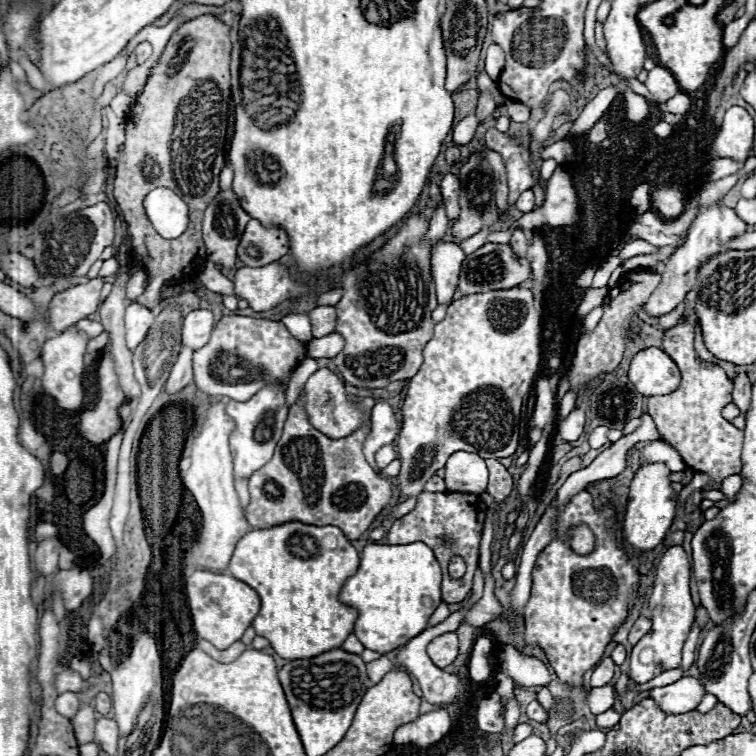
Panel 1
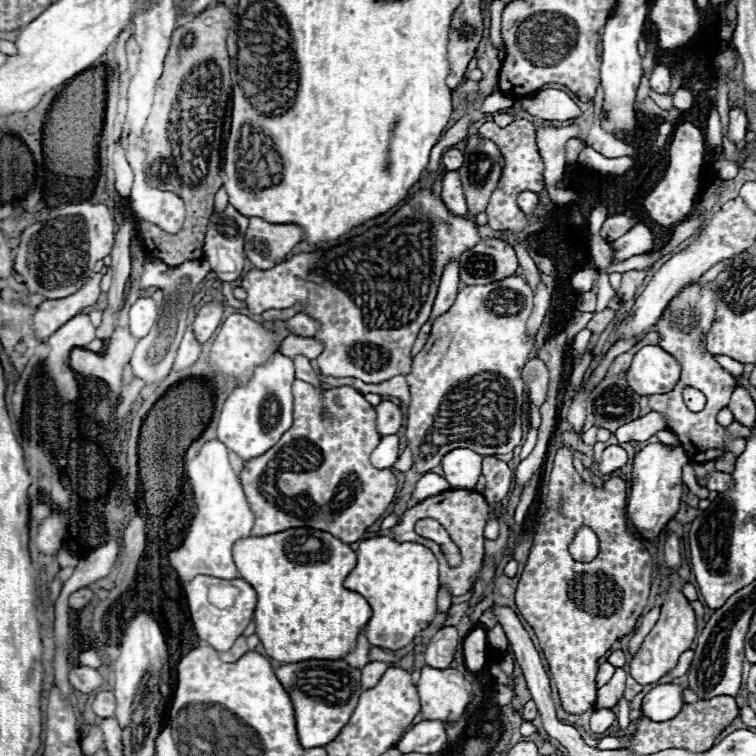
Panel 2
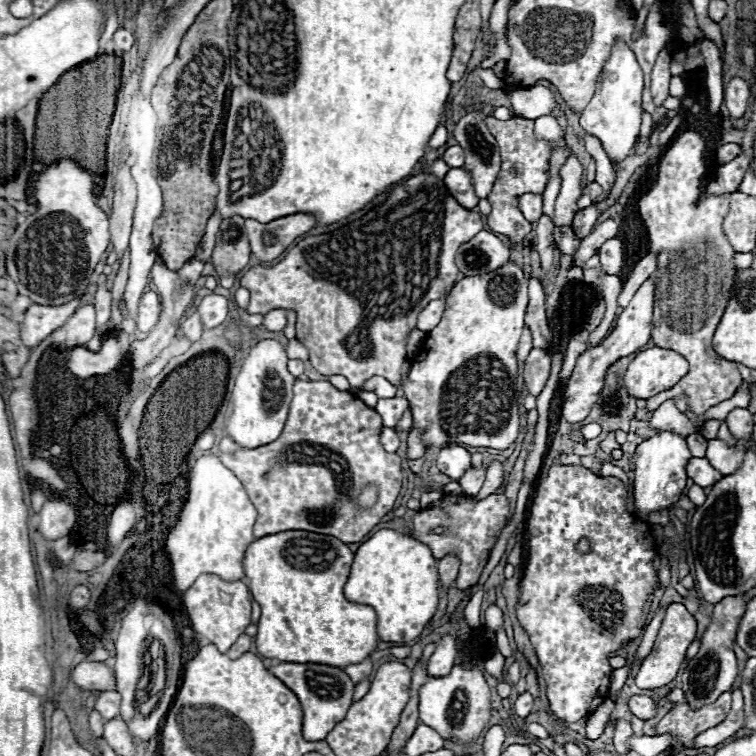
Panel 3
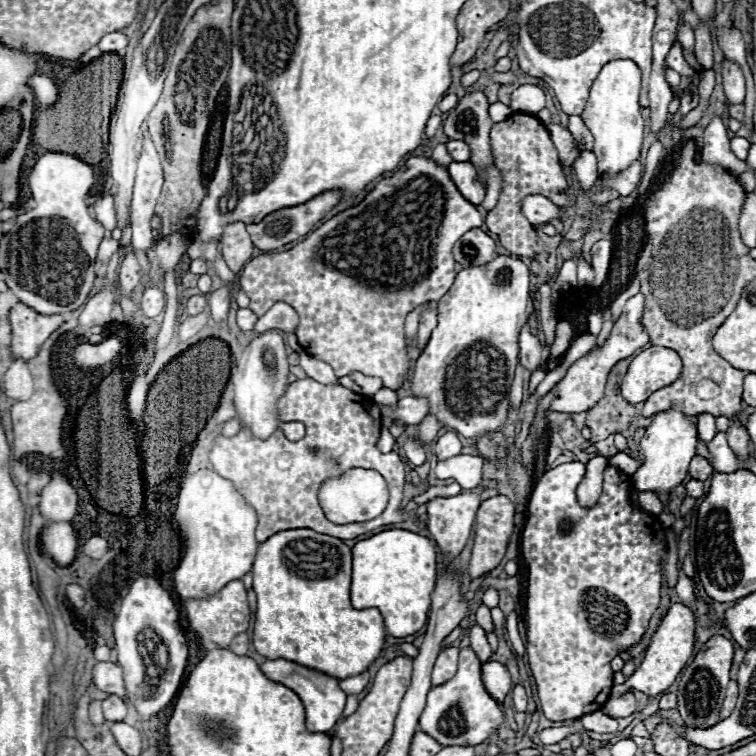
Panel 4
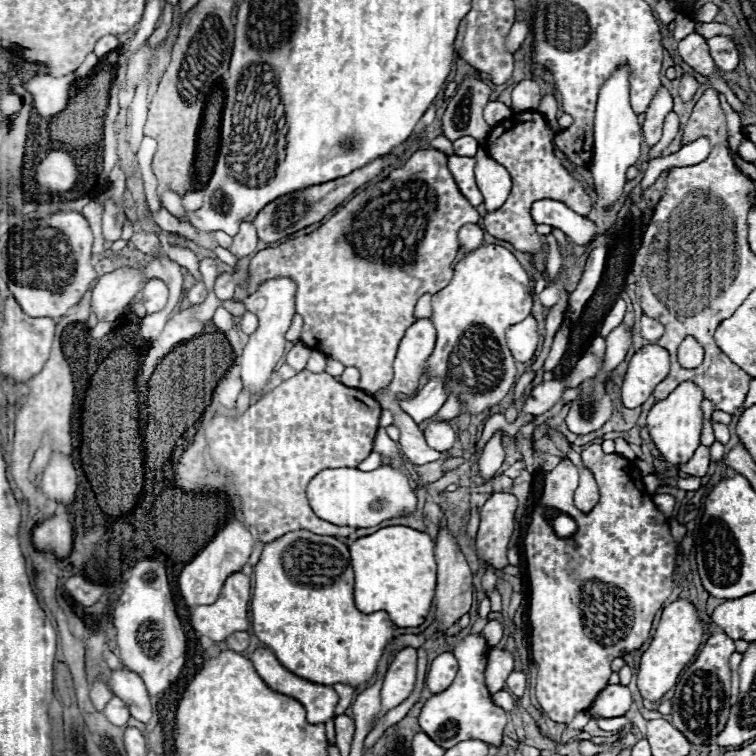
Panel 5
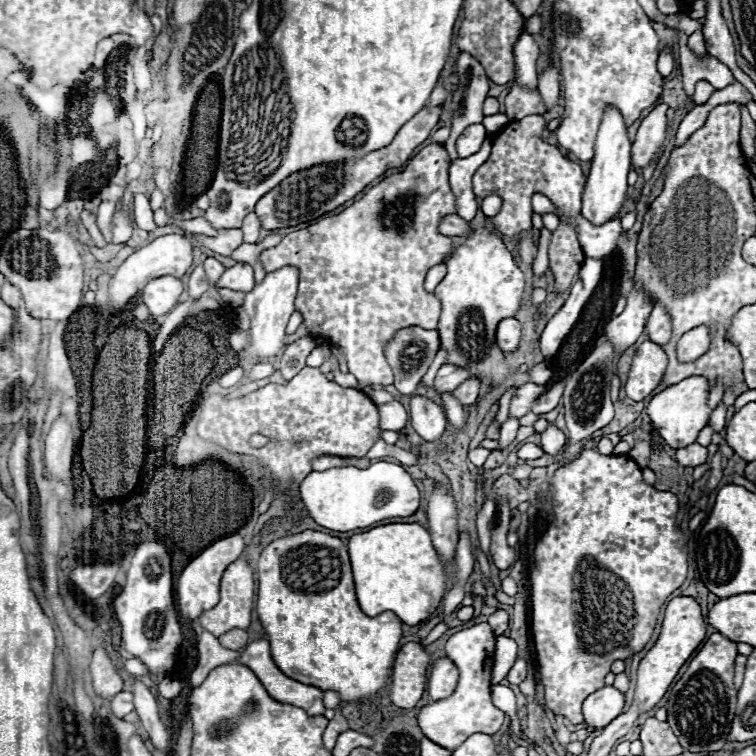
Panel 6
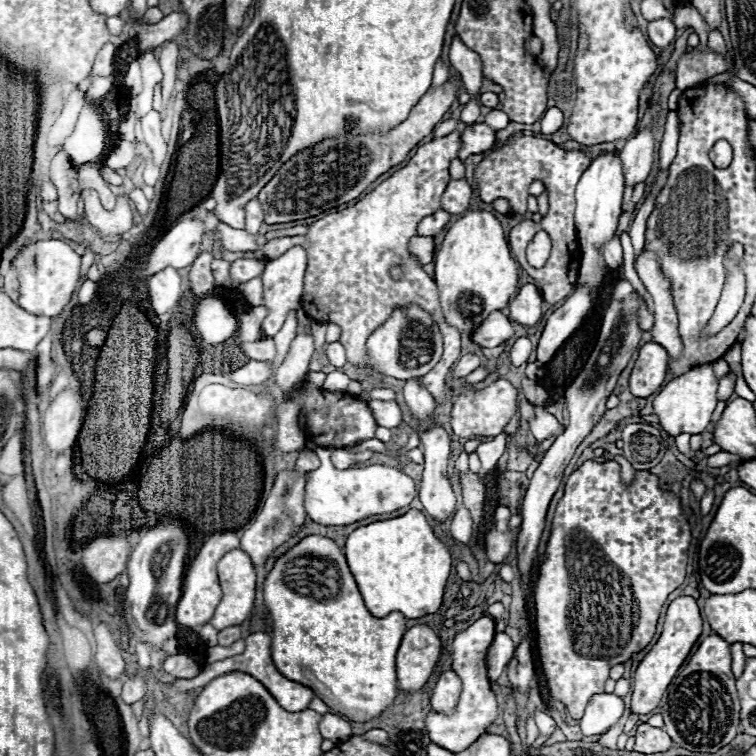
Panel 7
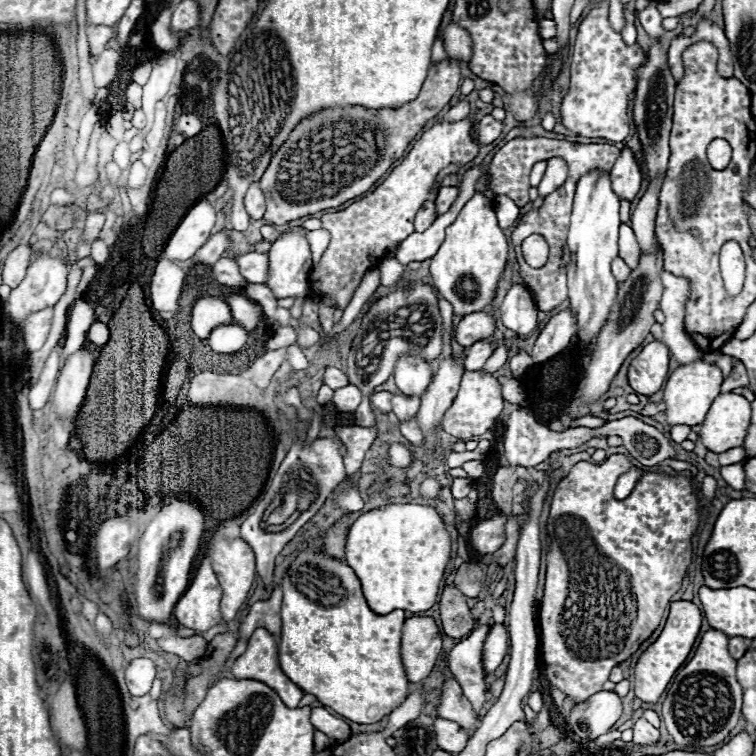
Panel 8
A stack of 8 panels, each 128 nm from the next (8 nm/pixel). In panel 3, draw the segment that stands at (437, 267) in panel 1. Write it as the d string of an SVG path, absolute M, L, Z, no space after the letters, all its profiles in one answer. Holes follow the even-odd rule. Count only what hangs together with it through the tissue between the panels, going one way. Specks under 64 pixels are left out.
M442 296L442 298L438 298L438 300L432 300L432 302L420 312L416 328L422 330L422 332L430 332L430 328L434 328L434 326L440 322L444 308L446 308L446 296Z

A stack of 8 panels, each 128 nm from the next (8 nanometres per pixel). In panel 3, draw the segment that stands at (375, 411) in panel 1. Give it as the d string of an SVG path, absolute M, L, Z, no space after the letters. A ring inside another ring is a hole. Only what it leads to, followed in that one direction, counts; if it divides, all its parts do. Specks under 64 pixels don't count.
M382 398L378 400L374 410L382 416L384 428L396 428L396 422L402 418L406 408L408 408L406 398Z

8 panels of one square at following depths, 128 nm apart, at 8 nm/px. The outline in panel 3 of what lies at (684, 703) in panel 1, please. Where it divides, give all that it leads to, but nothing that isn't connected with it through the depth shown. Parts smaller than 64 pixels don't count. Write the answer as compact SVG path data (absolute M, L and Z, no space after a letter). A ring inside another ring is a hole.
M632 696L628 706L630 706L632 714L642 718L642 720L650 720L658 714L658 702L648 698L648 696Z

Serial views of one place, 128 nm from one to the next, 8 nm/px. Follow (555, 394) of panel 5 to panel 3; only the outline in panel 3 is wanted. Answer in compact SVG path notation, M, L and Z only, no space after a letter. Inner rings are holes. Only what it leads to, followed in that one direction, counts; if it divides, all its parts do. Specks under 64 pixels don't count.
M646 280L640 290L634 294L632 302L624 308L624 312L618 316L614 330L608 334L608 338L604 338L598 346L586 350L580 358L578 364L566 384L566 398L562 404L562 414L566 414L566 420L570 424L578 424L582 422L592 406L598 400L600 390L604 388L604 374L606 370L620 358L634 354L636 350L640 350L648 340L650 340L650 332L652 332L652 310L654 310L654 280Z

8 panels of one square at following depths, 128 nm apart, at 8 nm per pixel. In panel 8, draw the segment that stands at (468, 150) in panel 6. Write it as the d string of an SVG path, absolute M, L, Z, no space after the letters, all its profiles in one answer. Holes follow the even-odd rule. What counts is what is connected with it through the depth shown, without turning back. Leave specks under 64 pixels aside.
M486 116L478 122L478 130L476 130L476 142L480 146L486 146L486 144L492 144L502 132L502 122L494 120L492 116Z

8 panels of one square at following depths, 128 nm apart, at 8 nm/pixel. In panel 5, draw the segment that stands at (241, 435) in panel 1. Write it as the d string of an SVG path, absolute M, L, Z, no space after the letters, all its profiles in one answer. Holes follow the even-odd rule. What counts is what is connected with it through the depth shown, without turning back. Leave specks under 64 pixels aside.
M274 278L274 280L264 282L252 296L242 300L246 310L254 312L260 320L258 330L254 334L250 334L244 354L240 356L242 384L244 384L244 388L250 390L250 394L254 398L260 398L264 394L264 388L270 382L276 364L284 358L284 350L286 350L284 334L294 316L294 294L296 294L296 284L290 278Z

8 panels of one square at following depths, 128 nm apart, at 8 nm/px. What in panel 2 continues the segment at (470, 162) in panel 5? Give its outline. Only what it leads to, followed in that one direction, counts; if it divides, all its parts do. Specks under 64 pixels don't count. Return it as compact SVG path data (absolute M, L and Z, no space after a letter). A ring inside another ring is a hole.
M446 172L442 178L442 200L450 214L454 216L466 216L466 200L462 192L462 182L458 172Z

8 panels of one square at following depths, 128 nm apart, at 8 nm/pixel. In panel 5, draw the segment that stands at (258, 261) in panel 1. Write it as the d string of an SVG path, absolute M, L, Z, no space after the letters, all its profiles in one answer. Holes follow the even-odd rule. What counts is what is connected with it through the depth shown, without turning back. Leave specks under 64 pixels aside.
M390 154L386 158L370 162L368 166L364 166L360 170L354 170L352 174L348 174L344 178L336 178L336 180L330 180L330 182L324 182L324 184L316 184L316 186L310 186L310 188L306 188L302 192L294 192L294 194L288 194L288 196L282 196L282 198L270 202L264 210L260 210L260 214L254 220L258 238L262 242L280 242L282 238L320 222L330 210L334 210L338 204L342 204L356 188L360 188L362 184L366 184L368 180L378 176L386 166L394 164L396 160L398 160L398 156Z

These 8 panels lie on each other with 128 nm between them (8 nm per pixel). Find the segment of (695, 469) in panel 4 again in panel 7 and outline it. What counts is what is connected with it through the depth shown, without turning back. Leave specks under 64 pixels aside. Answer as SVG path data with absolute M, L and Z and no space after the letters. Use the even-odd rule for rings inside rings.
M680 434L680 436L676 436L676 448L678 448L684 456L688 456L688 458L694 458L694 456L696 456L696 450L690 448L690 434Z

